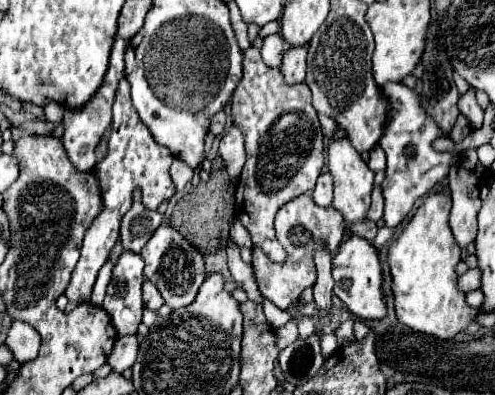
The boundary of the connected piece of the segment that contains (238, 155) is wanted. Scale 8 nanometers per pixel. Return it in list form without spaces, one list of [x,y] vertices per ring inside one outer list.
[[[232,125],[230,131],[220,139],[220,147],[218,147],[218,155],[224,161],[224,167],[228,171],[228,177],[232,181],[232,185],[238,181],[240,171],[244,167],[246,161],[246,153],[244,153],[244,137],[242,131]]]

